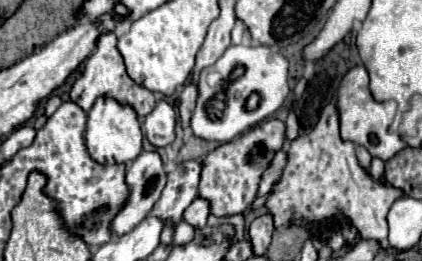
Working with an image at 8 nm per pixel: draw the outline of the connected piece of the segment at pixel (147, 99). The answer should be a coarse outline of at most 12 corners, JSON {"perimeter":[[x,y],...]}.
{"perimeter":[[114,31],[98,37],[70,99],[112,97],[146,117],[156,97],[134,83]]}

